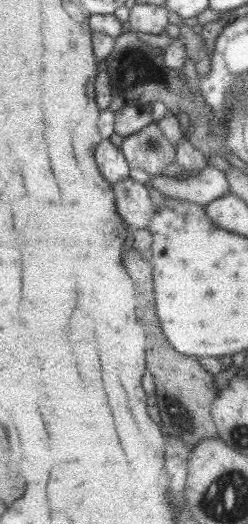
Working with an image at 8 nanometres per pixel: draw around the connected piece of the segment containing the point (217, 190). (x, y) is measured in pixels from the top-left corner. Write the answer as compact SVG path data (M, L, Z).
M206 164L202 169L180 176L152 175L147 184L163 196L186 200L197 206L204 206L228 193L228 182L223 171Z

